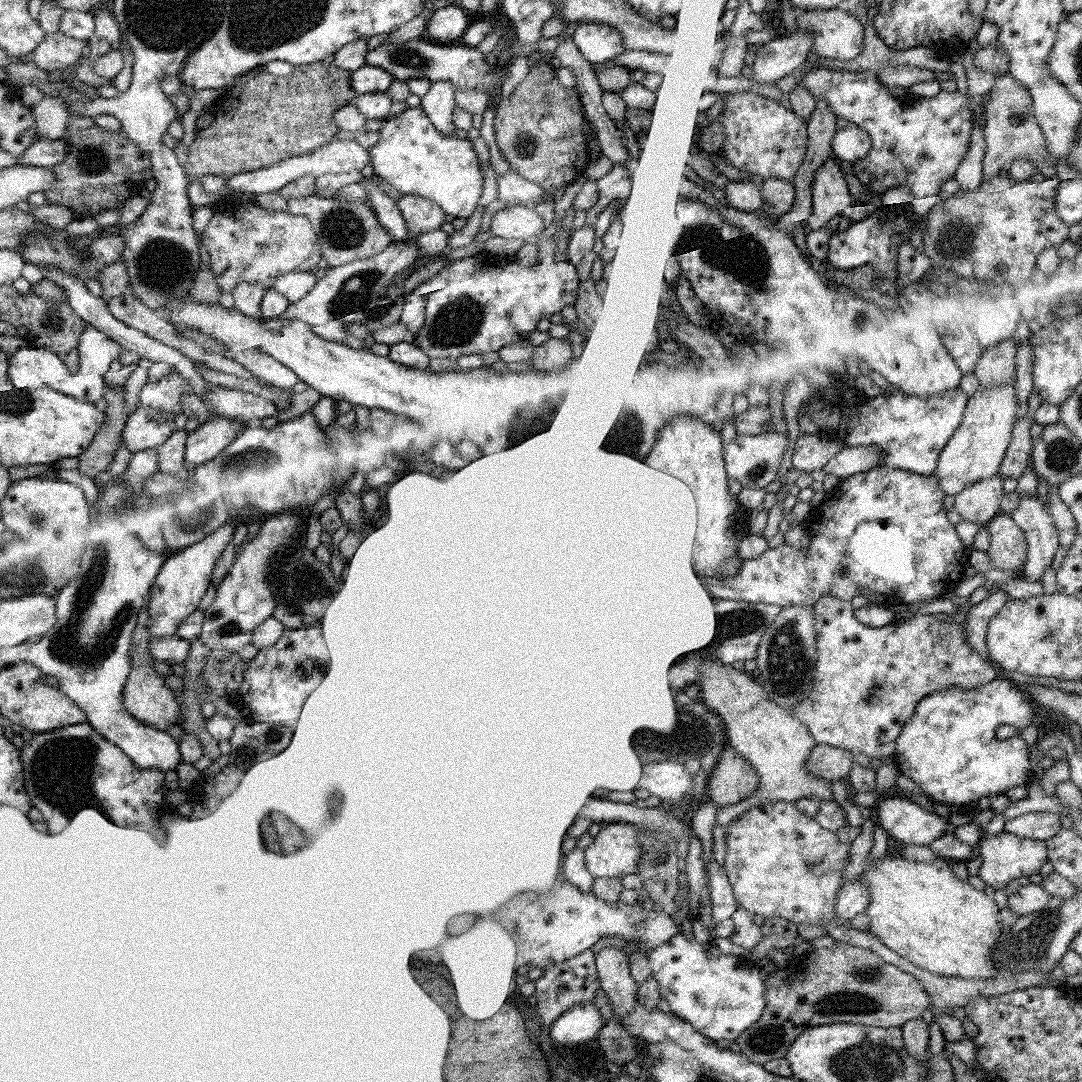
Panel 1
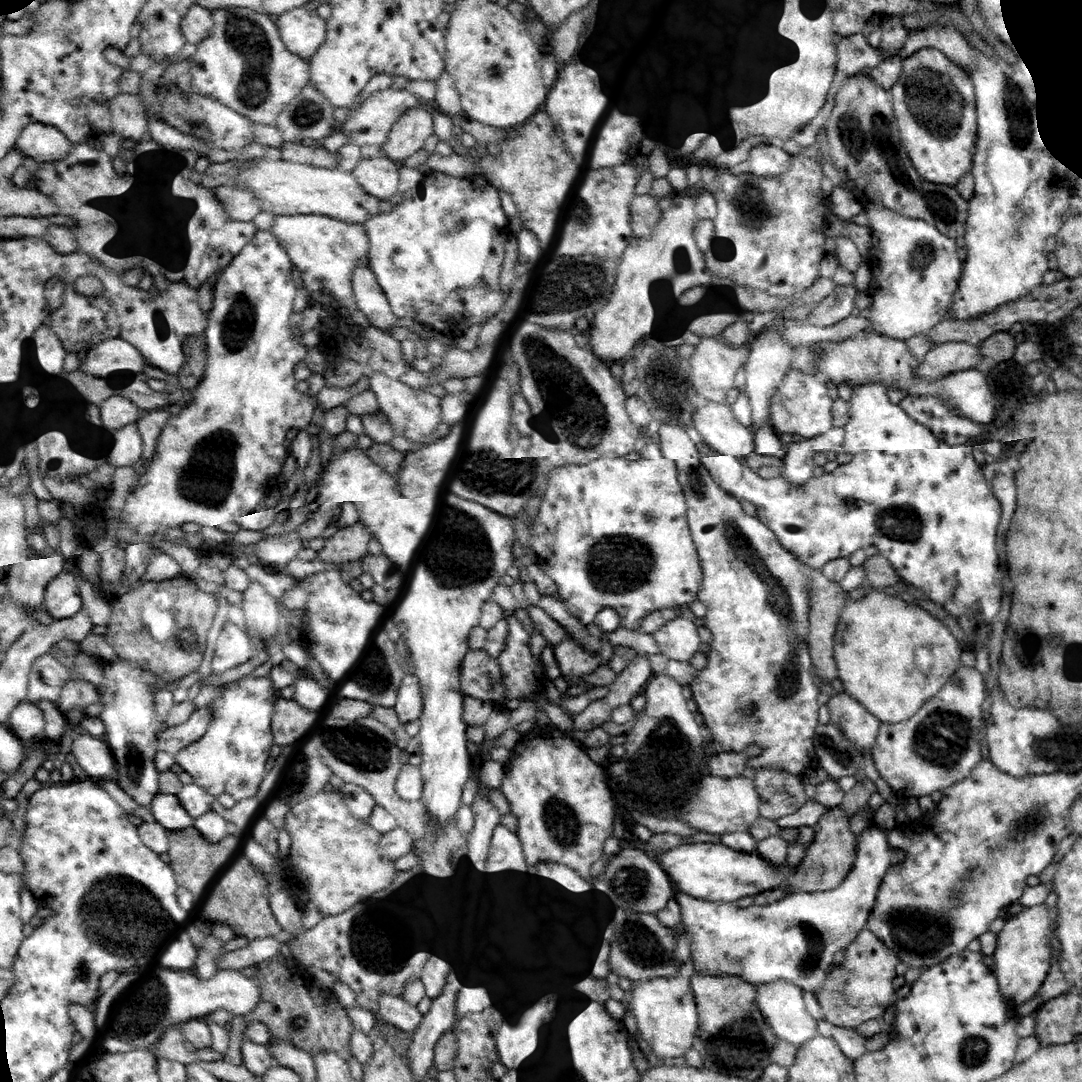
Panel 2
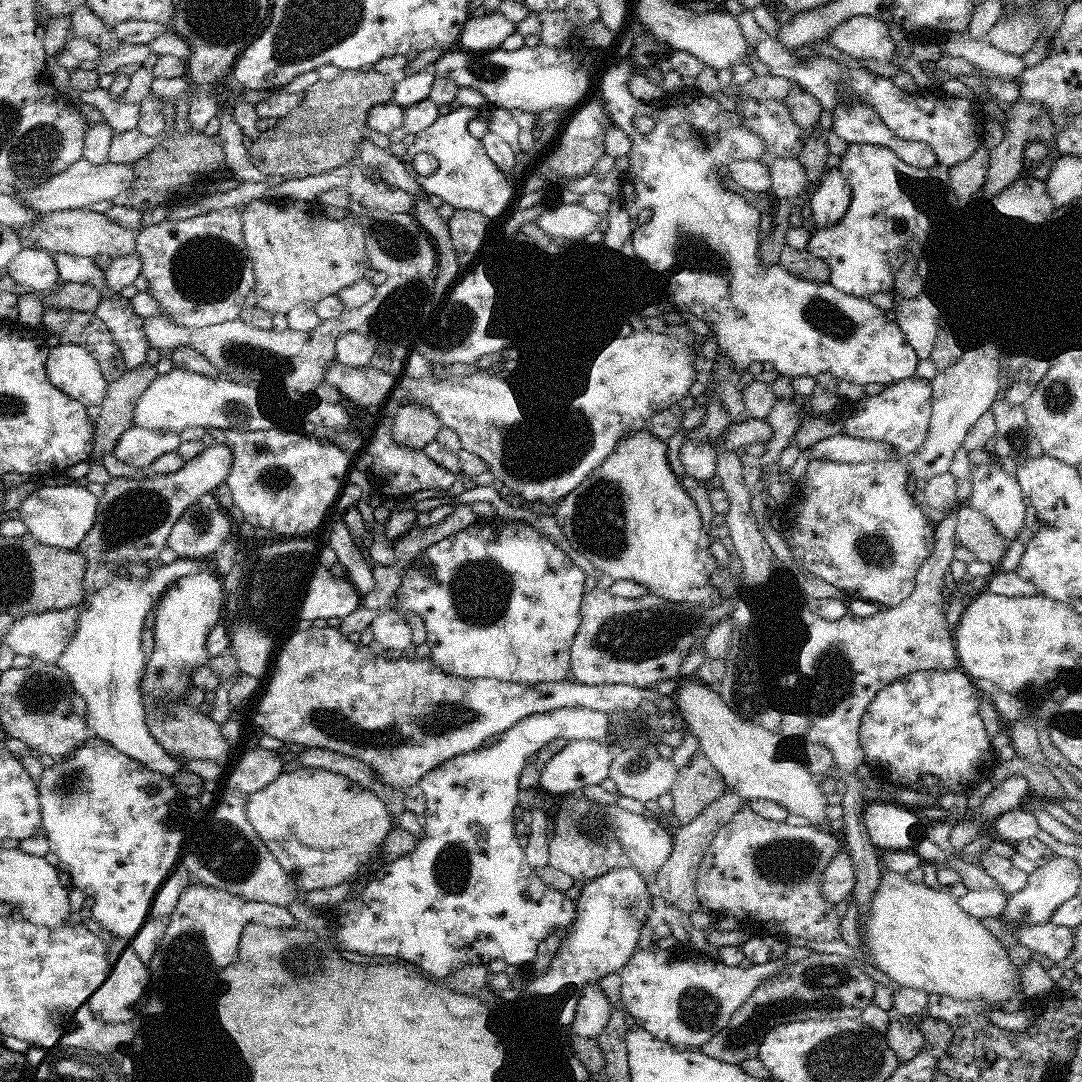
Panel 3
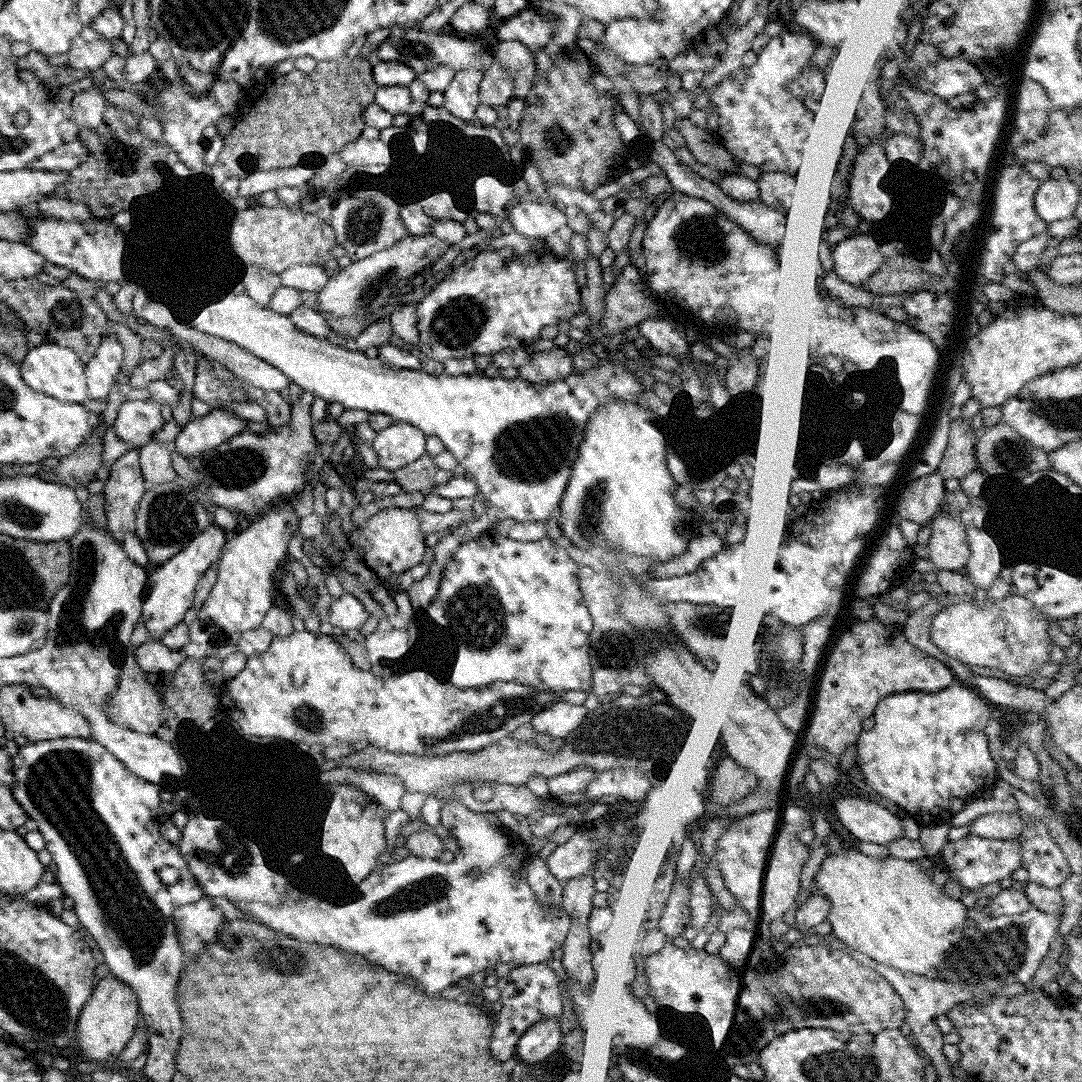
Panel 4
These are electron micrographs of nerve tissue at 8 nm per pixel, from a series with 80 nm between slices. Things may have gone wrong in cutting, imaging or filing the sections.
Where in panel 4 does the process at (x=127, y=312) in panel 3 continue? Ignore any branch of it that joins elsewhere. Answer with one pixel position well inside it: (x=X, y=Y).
(x=101, y=371)

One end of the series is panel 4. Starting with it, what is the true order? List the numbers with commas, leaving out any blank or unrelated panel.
4, 1, 2, 3

